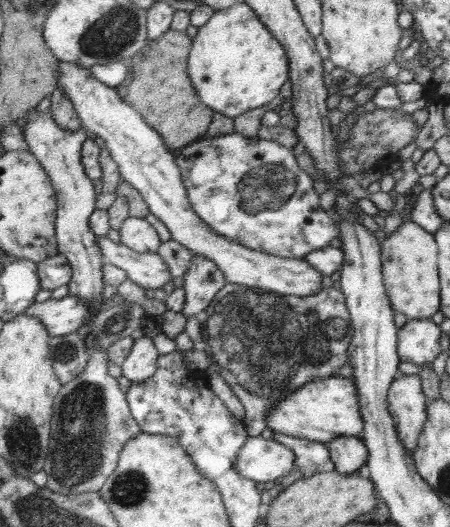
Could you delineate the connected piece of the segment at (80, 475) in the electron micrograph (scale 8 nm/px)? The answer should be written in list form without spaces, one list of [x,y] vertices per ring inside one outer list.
[[[89,335],[83,338],[91,358],[84,372],[63,385],[55,397],[48,456],[43,467],[47,473],[46,489],[63,495],[101,490],[114,473],[122,446],[142,431],[131,416],[126,393],[108,372],[108,355],[95,346]]]

